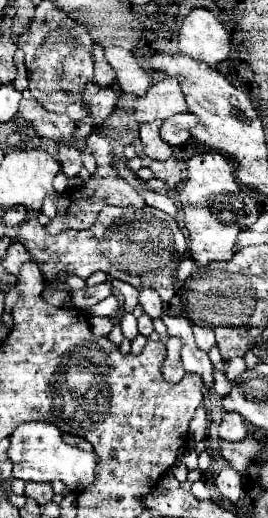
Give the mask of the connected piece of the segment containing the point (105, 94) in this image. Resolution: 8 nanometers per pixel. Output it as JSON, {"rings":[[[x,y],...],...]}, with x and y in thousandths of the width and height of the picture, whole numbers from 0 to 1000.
{"rings":[[[325,162],[317,166],[317,185],[310,185],[310,201],[332,212],[340,228],[347,228],[347,243],[384,239],[407,220],[429,212],[437,205],[437,178],[422,178],[414,170],[369,170],[354,162]]]}

